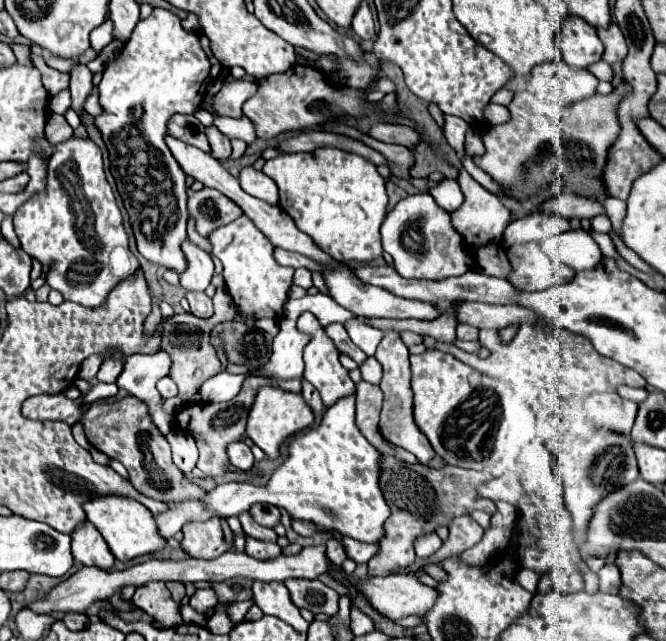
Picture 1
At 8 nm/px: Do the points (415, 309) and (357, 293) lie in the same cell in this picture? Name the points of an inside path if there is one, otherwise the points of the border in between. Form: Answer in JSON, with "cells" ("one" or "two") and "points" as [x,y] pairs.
{"cells":"one","points":[[385,304]]}

